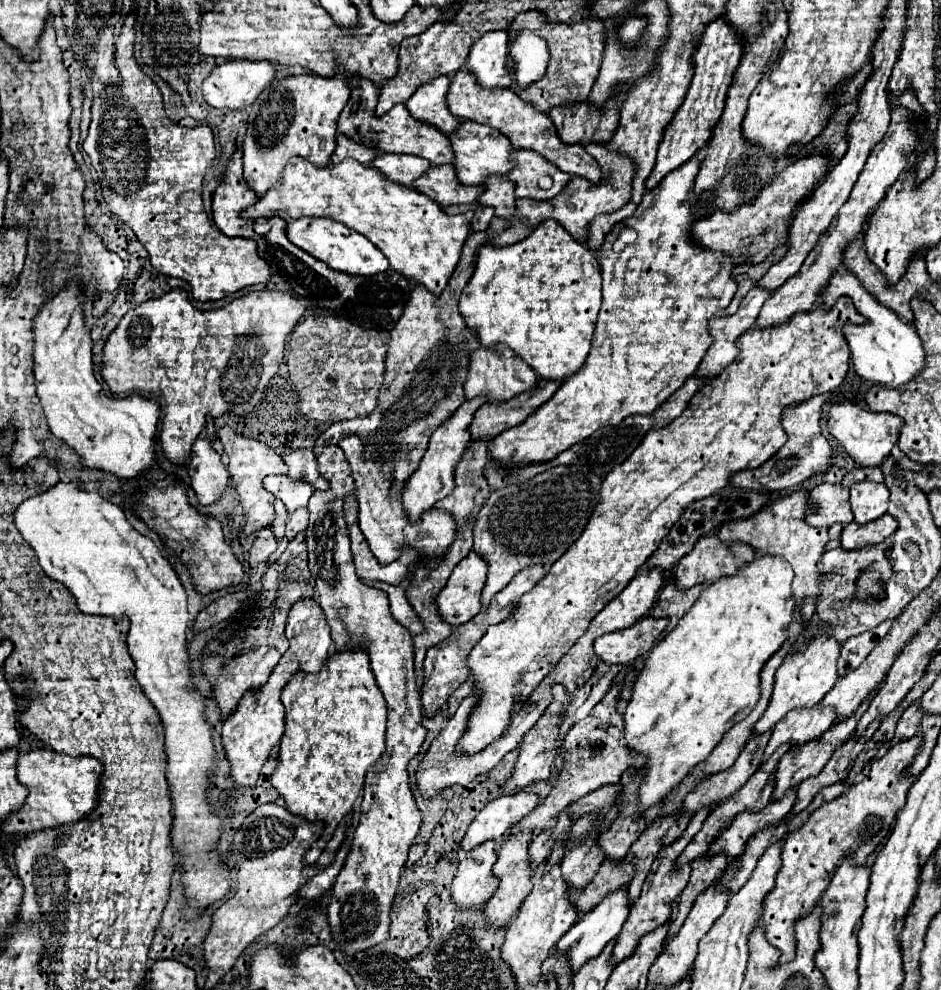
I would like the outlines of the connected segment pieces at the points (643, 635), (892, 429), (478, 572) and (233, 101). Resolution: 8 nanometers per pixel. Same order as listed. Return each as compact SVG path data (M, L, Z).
M646 616L634 626L604 634L594 642L594 650L606 664L628 664L638 656L650 652L650 648L660 640L668 626L668 618Z
M832 404L828 412L828 432L836 438L840 446L846 448L846 452L860 464L860 466L880 466L884 458L890 454L892 446L898 442L902 418L896 414L872 414L868 410L862 410L856 404Z
M474 550L454 568L446 588L436 596L438 610L450 626L458 626L476 616L482 608L480 594L486 582L488 564Z
M226 60L220 66L216 66L210 76L202 84L204 100L212 108L230 108L230 110L242 110L250 106L260 92L272 82L276 70L272 62L268 60Z

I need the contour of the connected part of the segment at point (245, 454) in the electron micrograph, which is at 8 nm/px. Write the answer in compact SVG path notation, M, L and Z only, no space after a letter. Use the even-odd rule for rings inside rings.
M224 426L218 430L218 438L222 440L224 444L224 450L226 454L230 456L230 464L228 464L228 470L230 470L230 476L232 476L232 484L234 488L238 490L240 494L240 504L248 516L246 520L246 528L244 532L246 534L252 534L260 528L266 528L270 526L272 522L272 514L274 514L274 494L270 494L264 486L262 486L262 480L268 475L286 474L288 472L288 466L286 462L282 460L282 456L278 456L270 446L254 440L254 438L244 438L240 434L236 434L230 426Z

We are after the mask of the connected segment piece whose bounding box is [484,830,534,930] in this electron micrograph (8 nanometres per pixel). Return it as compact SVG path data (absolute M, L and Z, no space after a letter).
M508 830L502 840L502 848L498 852L498 862L494 864L494 874L500 878L500 884L498 884L498 890L494 892L494 896L488 900L488 906L484 912L494 930L506 926L512 920L512 916L518 912L520 904L532 890L532 868L530 868L532 860L528 856L528 844L530 844L532 836L534 836L532 830L520 830L516 834L512 834Z

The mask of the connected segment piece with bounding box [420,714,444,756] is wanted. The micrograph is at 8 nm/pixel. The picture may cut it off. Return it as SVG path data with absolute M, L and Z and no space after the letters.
M436 714L436 716L432 716L432 718L422 718L422 726L428 730L428 734L426 734L426 740L424 740L424 744L422 744L422 750L420 750L420 756L424 756L426 752L428 752L428 748L430 748L430 742L436 738L436 734L440 734L440 730L442 730L442 726L444 726L444 718L442 718L442 714Z

